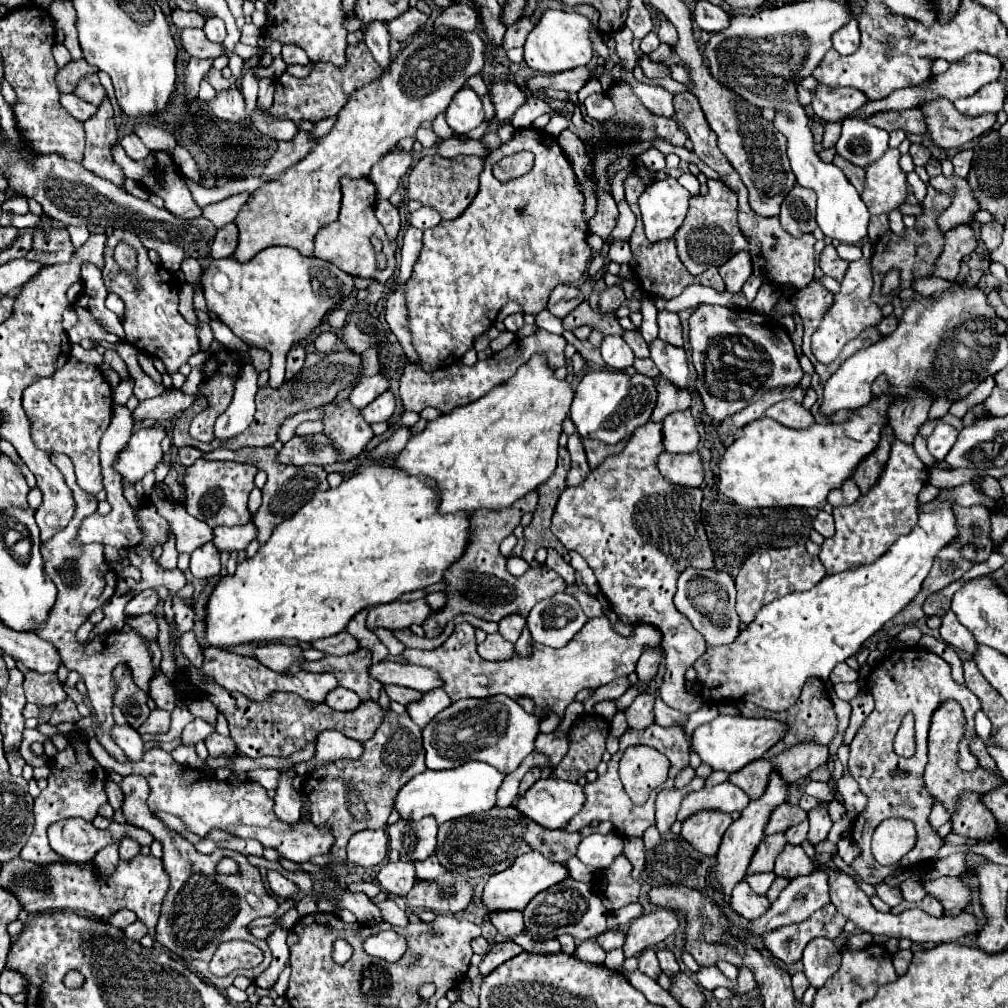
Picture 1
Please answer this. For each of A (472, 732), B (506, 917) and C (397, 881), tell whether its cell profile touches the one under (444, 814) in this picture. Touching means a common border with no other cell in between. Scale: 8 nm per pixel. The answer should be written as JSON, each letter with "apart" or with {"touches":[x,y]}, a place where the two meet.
{"A":{"touches":[468,762]},"B":"apart","C":"apart"}

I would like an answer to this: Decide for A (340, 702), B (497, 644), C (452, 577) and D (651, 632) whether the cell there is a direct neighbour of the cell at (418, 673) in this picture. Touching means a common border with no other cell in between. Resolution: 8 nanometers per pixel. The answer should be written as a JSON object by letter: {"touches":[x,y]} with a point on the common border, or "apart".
{"A":"apart","B":"apart","C":"apart","D":{"touches":[427,668]}}

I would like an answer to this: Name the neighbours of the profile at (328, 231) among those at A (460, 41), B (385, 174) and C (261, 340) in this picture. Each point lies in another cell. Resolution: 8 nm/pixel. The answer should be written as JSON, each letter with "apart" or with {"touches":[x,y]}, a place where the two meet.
{"A":{"touches":[339,209]},"B":{"touches":[374,187]},"C":{"touches":[334,264]}}

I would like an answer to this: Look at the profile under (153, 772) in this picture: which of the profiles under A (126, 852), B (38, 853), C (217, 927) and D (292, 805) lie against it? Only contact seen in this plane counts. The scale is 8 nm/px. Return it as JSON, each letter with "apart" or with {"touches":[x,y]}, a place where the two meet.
{"A":"apart","B":{"touches":[93,756]},"C":{"touches":[148,788]},"D":{"touches":[278,818]}}

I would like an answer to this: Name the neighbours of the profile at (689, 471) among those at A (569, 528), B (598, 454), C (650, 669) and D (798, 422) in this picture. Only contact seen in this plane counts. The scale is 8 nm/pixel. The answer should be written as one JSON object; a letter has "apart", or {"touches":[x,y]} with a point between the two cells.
{"A":{"touches":[668,480]},"B":"apart","C":"apart","D":"apart"}

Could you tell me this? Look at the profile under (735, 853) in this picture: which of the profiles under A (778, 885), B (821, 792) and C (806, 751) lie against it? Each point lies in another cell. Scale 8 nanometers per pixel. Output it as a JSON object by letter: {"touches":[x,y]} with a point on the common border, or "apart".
{"A":"apart","B":"apart","C":{"touches":[782,778]}}

